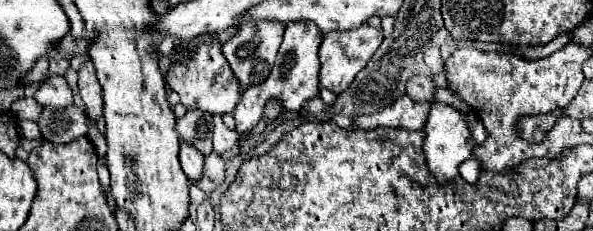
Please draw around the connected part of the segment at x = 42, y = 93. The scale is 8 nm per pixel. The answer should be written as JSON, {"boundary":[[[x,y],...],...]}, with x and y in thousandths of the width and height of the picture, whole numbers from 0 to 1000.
{"boundary":[[[94,320],[94,329],[78,338],[78,355],[61,390],[57,424],[67,450],[88,450],[91,468],[111,468],[115,450],[121,450],[121,390],[111,338]]]}

